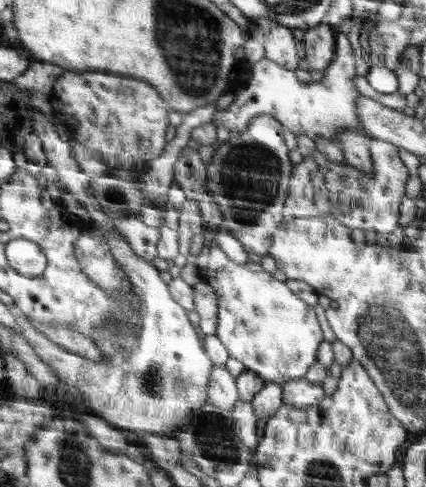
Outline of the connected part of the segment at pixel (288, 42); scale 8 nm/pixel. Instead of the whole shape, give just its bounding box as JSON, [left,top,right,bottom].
[253,19,299,69]

